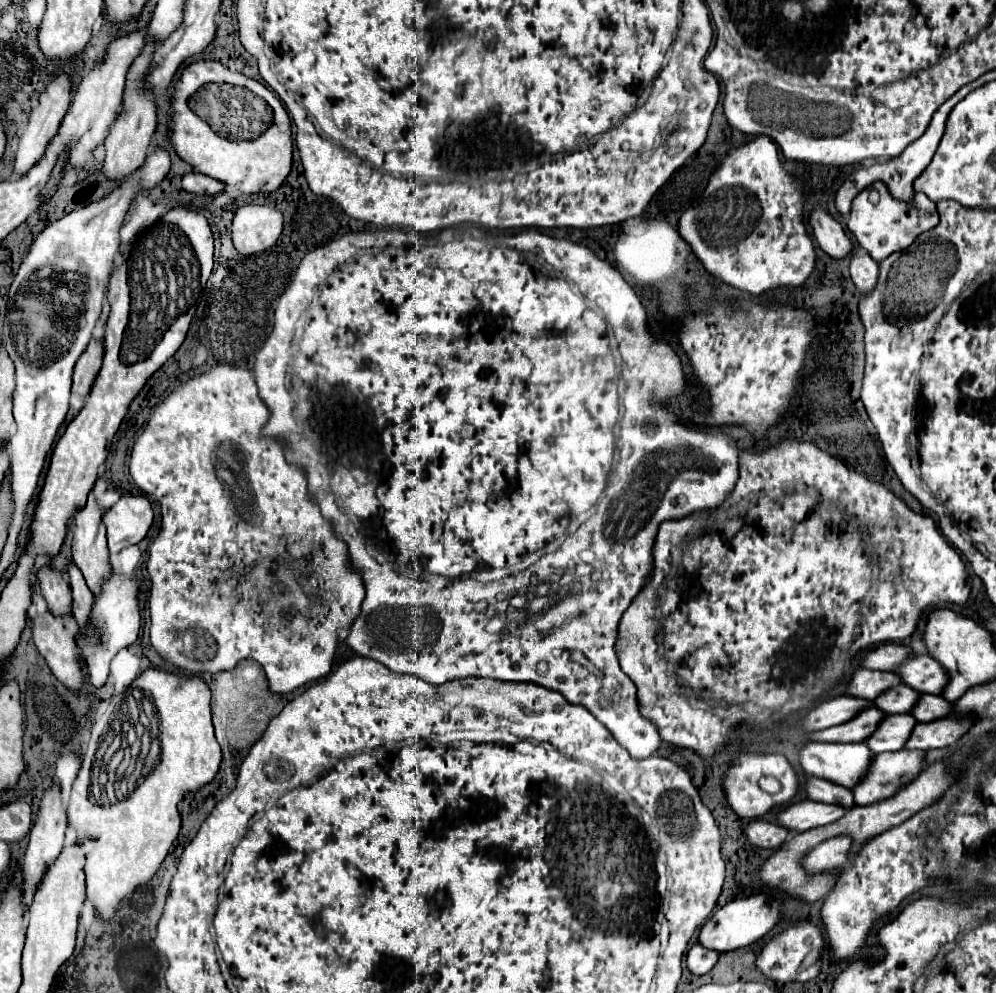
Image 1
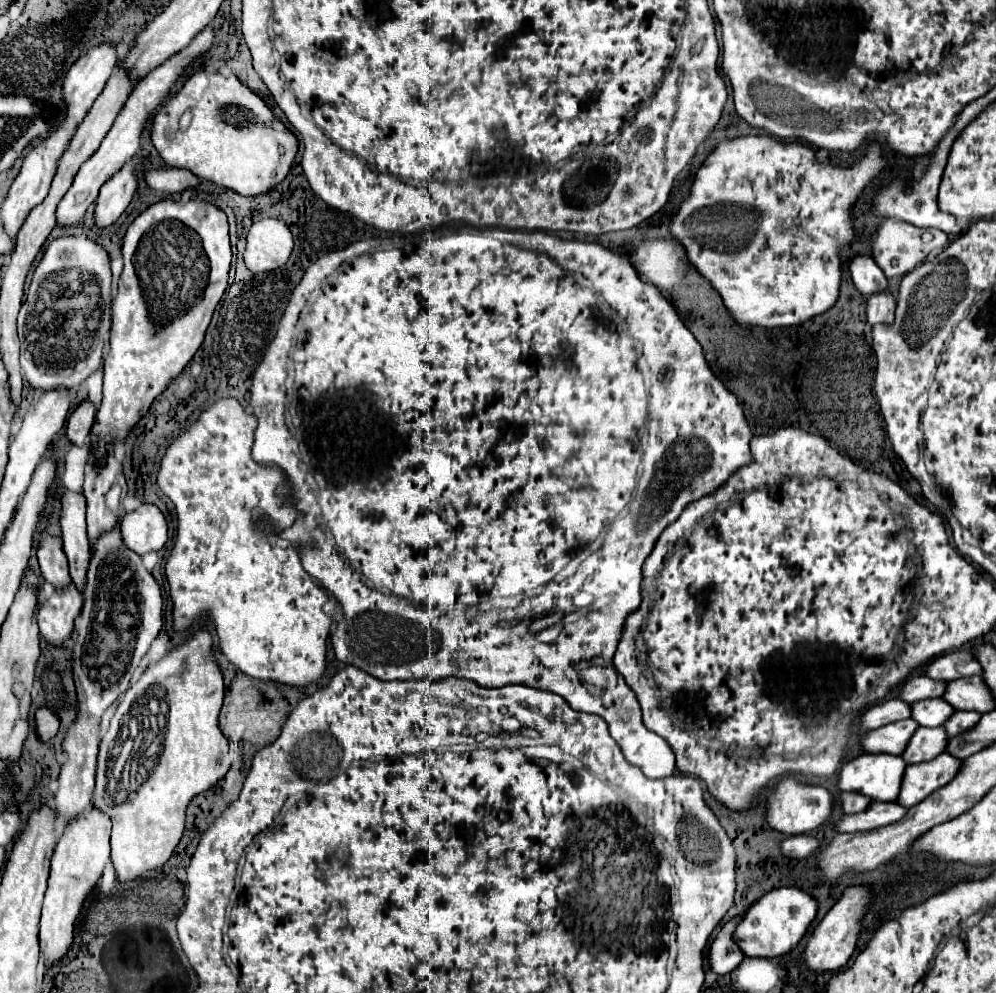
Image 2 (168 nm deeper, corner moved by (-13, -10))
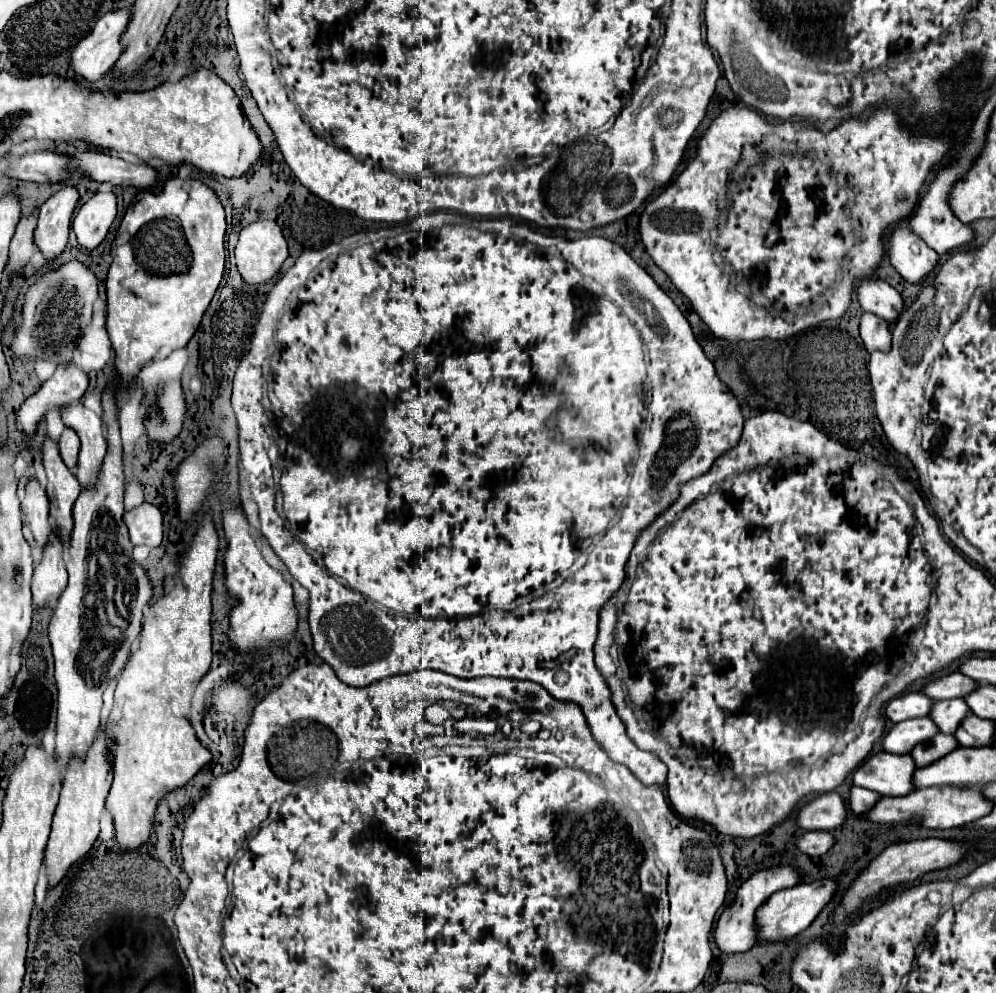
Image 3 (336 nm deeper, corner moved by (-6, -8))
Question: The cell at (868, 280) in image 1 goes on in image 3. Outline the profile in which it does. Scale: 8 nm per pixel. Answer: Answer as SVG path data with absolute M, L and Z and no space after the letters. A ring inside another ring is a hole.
M864 313L860 319L860 337L864 341L864 347L868 353L874 351L882 351L888 353L890 351L890 343L892 343L892 335L890 335L890 325L882 319L878 319L876 315Z

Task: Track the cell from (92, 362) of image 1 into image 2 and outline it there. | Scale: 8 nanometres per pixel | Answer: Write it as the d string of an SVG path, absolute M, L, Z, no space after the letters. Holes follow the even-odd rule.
M85 399L79 403L79 407L71 413L69 423L67 423L67 437L71 439L73 445L87 445L89 431L95 421L95 405L91 399Z

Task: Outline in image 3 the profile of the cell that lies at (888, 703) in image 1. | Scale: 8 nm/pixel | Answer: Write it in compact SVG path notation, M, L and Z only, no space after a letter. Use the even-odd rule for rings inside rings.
M964 699L936 701L934 703L934 713L930 713L930 717L938 723L942 733L954 733L968 715L972 715L972 711L964 703Z

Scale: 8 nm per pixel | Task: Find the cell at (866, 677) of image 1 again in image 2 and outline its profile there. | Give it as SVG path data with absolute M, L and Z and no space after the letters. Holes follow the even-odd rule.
M925 675L909 677L901 689L899 689L899 699L905 703L917 703L921 699L931 699L931 697L941 697L945 691L945 681L933 681Z

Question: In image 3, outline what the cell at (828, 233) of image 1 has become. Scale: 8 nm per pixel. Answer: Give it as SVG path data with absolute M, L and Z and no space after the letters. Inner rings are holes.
M862 279L858 281L856 293L858 293L858 301L862 309L878 315L886 323L894 323L904 309L902 295L884 281Z

